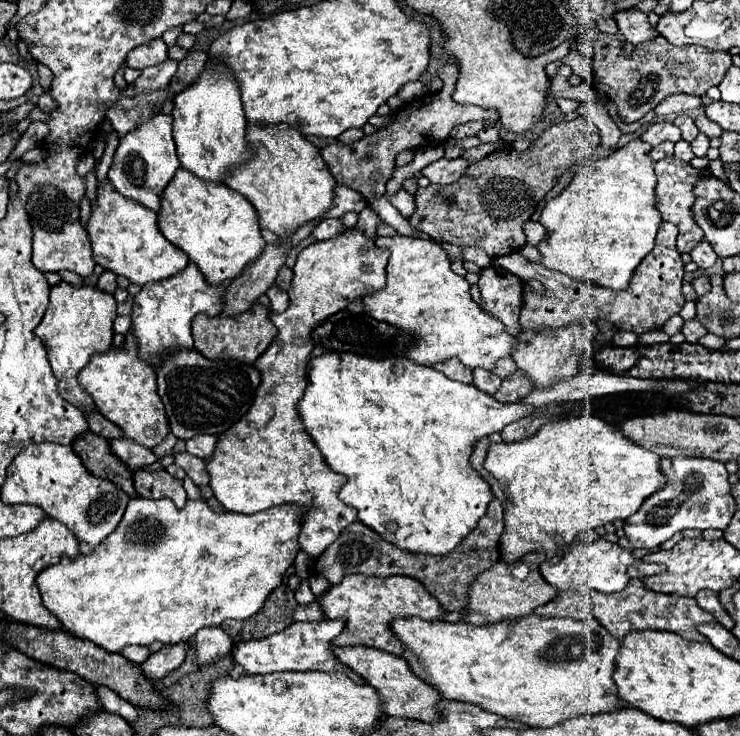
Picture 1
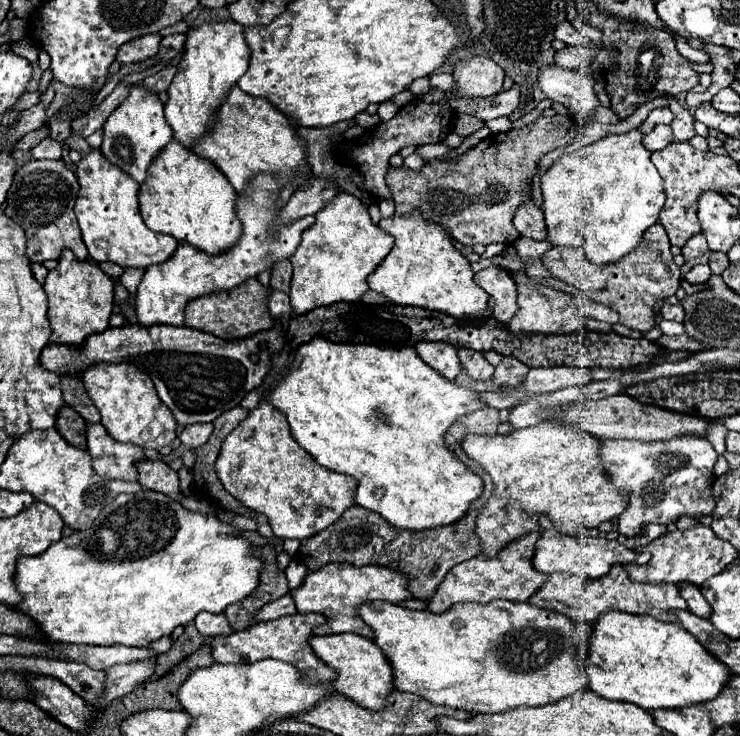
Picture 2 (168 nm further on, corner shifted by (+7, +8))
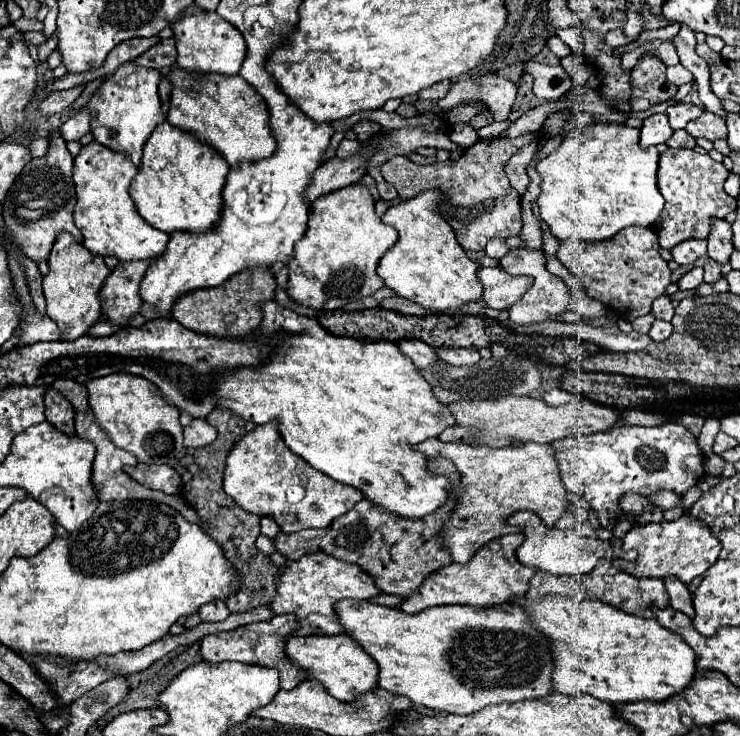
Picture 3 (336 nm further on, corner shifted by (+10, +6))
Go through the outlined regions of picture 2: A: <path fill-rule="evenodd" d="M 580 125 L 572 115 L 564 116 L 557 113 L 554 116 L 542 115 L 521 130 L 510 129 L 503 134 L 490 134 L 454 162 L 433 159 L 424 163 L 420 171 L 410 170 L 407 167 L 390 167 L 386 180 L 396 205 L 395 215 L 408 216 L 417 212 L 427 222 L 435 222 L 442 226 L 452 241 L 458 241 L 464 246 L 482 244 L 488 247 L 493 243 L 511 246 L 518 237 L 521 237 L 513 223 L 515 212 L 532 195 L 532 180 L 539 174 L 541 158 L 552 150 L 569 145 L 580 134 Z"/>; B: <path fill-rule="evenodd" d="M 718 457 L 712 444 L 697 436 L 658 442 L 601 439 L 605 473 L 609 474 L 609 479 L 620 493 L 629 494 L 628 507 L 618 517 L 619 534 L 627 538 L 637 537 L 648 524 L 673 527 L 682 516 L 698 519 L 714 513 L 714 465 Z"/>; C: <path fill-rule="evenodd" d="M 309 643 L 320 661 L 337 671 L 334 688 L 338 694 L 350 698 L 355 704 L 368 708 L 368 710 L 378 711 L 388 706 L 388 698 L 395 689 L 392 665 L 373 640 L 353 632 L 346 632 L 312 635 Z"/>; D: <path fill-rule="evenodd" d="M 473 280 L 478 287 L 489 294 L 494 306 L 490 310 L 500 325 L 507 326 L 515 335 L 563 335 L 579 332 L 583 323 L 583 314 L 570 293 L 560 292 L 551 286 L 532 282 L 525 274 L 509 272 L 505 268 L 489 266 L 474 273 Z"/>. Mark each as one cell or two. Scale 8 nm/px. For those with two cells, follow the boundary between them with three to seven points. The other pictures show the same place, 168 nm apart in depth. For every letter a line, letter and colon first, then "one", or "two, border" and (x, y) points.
A: one
B: one
C: one
D: two, border (512, 273), (512, 279), (517, 289), (517, 309), (507, 325)

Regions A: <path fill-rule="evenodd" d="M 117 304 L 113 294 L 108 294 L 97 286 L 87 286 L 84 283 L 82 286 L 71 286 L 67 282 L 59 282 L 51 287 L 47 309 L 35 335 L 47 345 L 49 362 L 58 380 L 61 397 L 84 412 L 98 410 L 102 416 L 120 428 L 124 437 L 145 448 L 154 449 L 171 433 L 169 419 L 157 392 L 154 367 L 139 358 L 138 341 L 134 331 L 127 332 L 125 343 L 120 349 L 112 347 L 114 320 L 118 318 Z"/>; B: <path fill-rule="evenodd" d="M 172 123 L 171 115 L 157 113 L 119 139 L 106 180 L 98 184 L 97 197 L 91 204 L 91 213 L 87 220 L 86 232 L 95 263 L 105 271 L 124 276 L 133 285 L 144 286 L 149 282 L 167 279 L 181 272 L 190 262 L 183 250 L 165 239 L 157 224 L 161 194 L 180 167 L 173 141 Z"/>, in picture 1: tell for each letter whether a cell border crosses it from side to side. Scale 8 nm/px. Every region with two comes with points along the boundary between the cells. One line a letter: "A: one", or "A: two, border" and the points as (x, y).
A: two, border (112, 347), (102, 353), (96, 353), (77, 377), (79, 384), (91, 396), (97, 409)
B: two, border (106, 179), (121, 194), (157, 212)

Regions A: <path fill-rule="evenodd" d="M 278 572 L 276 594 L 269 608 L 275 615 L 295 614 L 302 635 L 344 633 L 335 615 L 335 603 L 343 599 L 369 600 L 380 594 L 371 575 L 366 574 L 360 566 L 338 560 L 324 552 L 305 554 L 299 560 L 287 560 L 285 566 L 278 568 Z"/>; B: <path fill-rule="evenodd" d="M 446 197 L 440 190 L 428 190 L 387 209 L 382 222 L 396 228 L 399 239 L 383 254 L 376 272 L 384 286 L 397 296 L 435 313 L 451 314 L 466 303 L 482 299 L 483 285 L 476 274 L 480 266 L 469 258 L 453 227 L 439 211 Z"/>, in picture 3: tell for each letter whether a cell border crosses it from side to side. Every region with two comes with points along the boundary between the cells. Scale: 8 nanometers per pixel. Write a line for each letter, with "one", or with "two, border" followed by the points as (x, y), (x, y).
A: one
B: one

